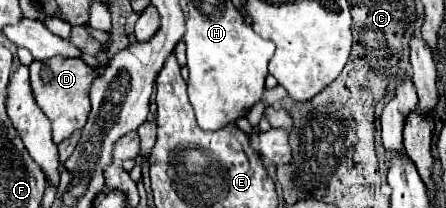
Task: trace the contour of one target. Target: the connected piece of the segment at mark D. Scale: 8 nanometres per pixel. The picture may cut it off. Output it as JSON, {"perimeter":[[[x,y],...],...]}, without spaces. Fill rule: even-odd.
{"perimeter":[[[52,57],[46,61],[34,61],[30,65],[30,85],[34,91],[36,103],[52,121],[54,143],[64,141],[66,137],[70,137],[70,133],[84,127],[88,113],[90,113],[88,91],[90,91],[94,77],[98,77],[98,73],[92,67],[88,67],[82,59]]]}

